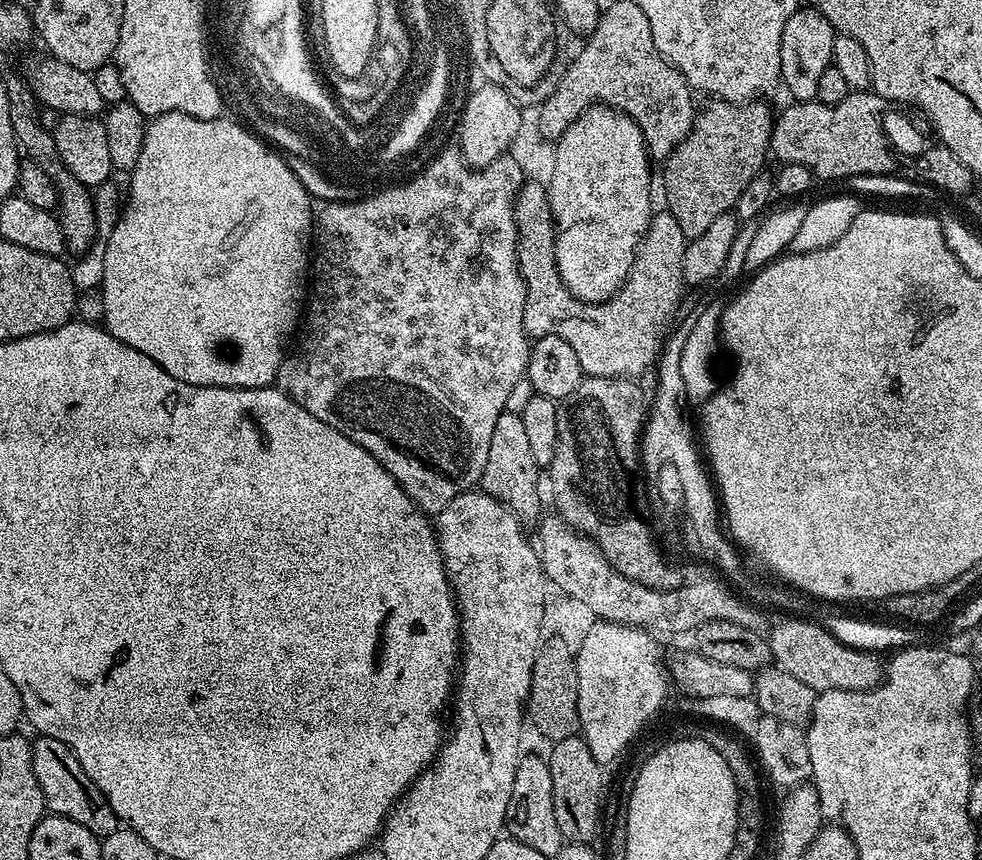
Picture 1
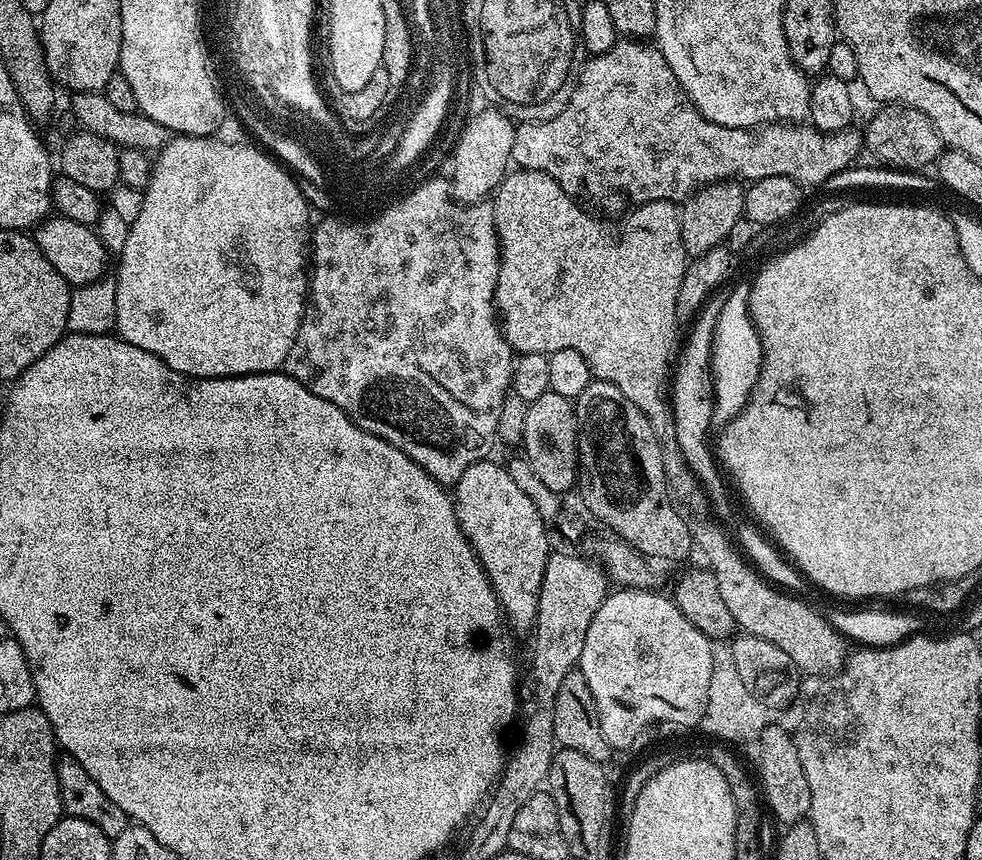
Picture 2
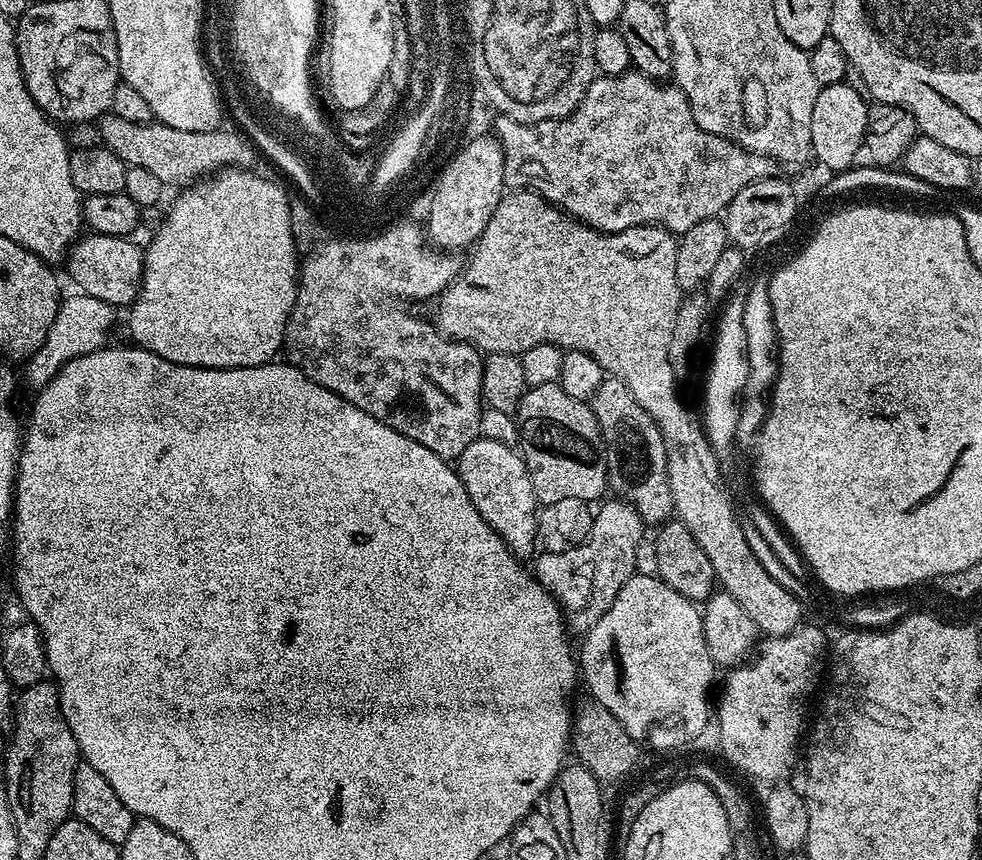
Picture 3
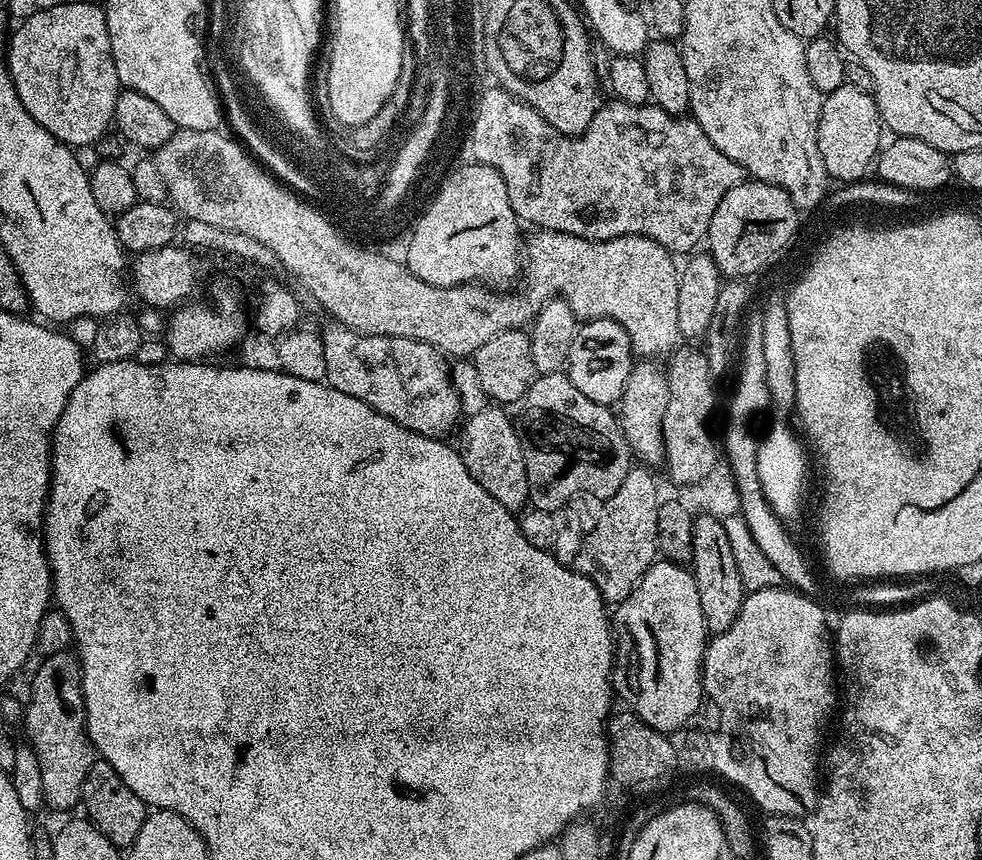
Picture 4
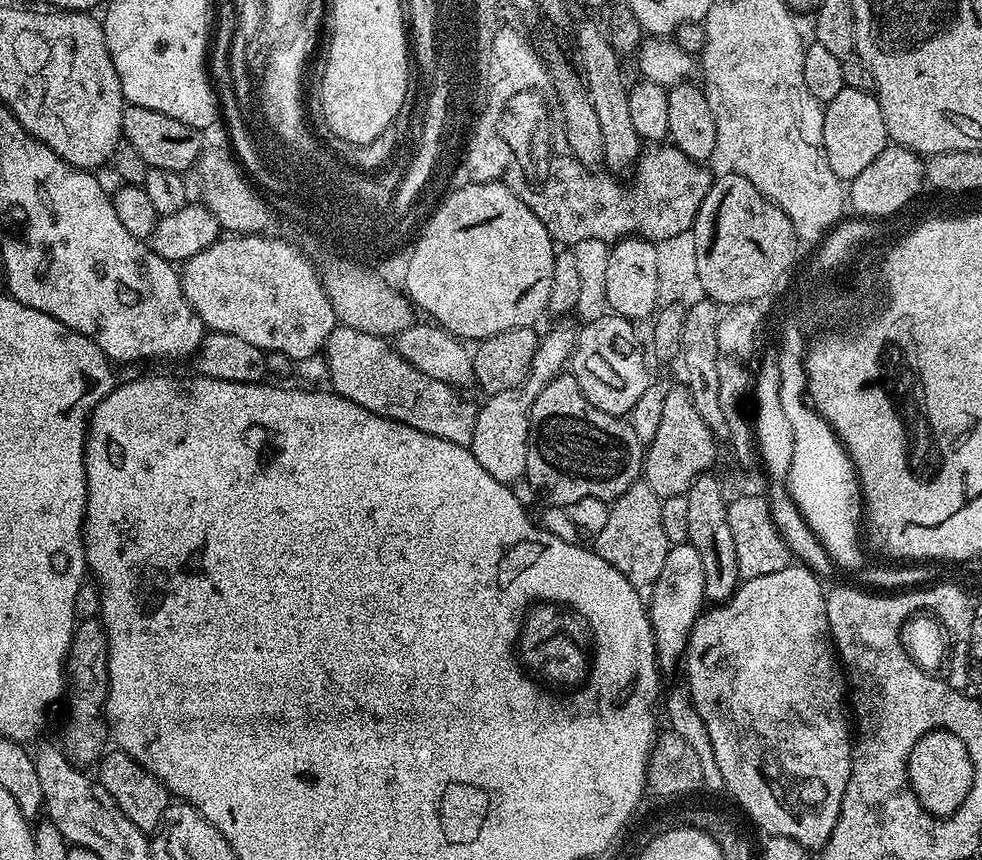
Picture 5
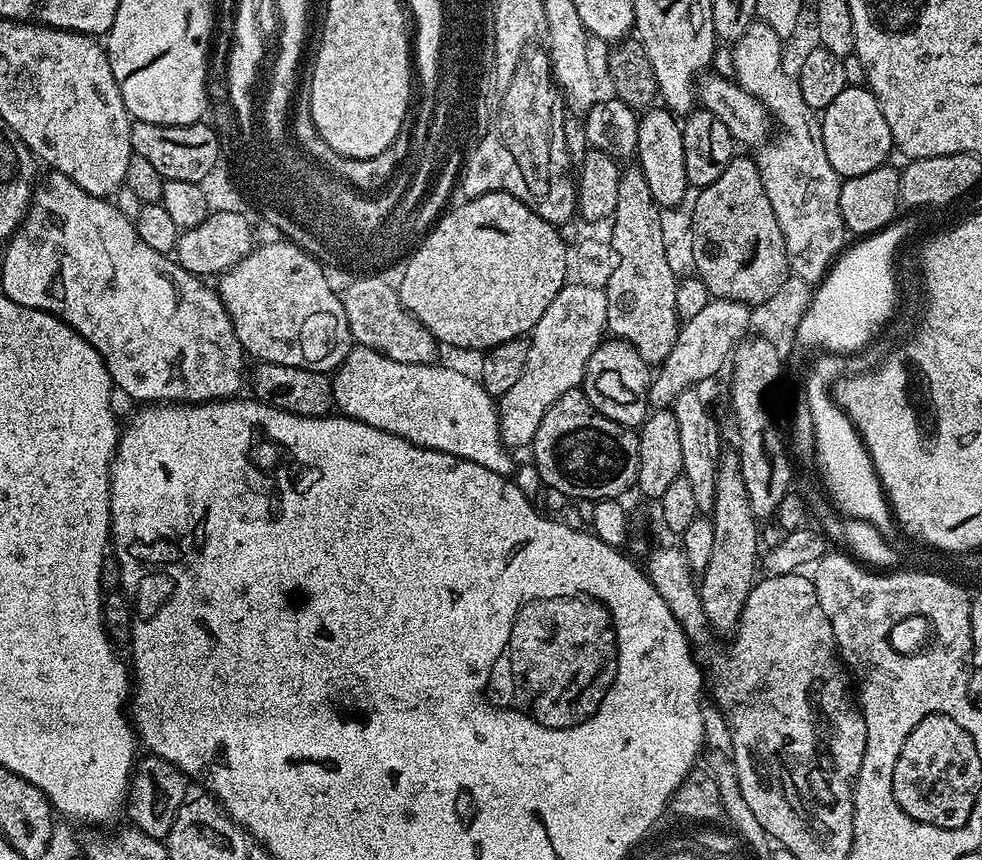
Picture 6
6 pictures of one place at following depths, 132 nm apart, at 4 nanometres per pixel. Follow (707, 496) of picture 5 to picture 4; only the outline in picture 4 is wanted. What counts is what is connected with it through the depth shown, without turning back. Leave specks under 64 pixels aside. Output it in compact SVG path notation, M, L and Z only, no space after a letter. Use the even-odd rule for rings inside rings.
M705 514L695 517L690 564L692 577L698 586L698 602L702 602L702 618L709 633L724 632L732 625L734 618L738 618L740 607L744 605L746 589L735 566L723 519Z

